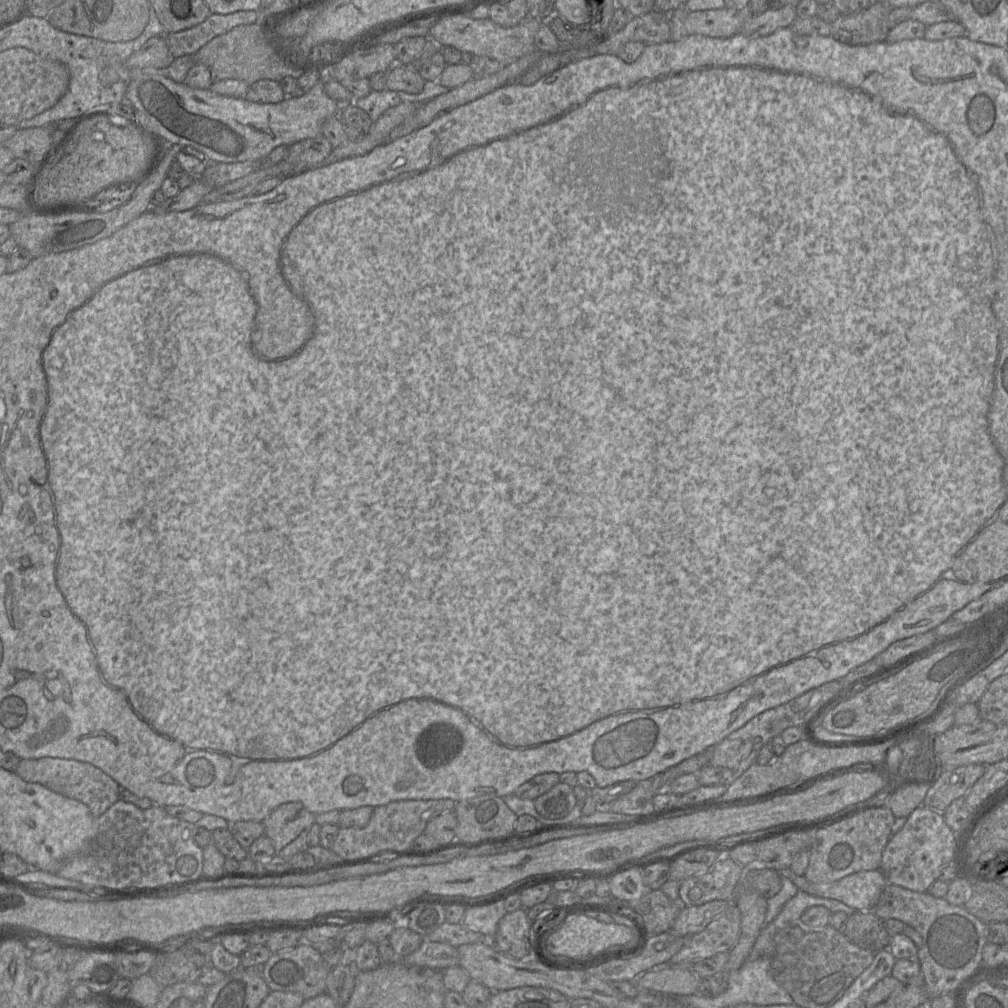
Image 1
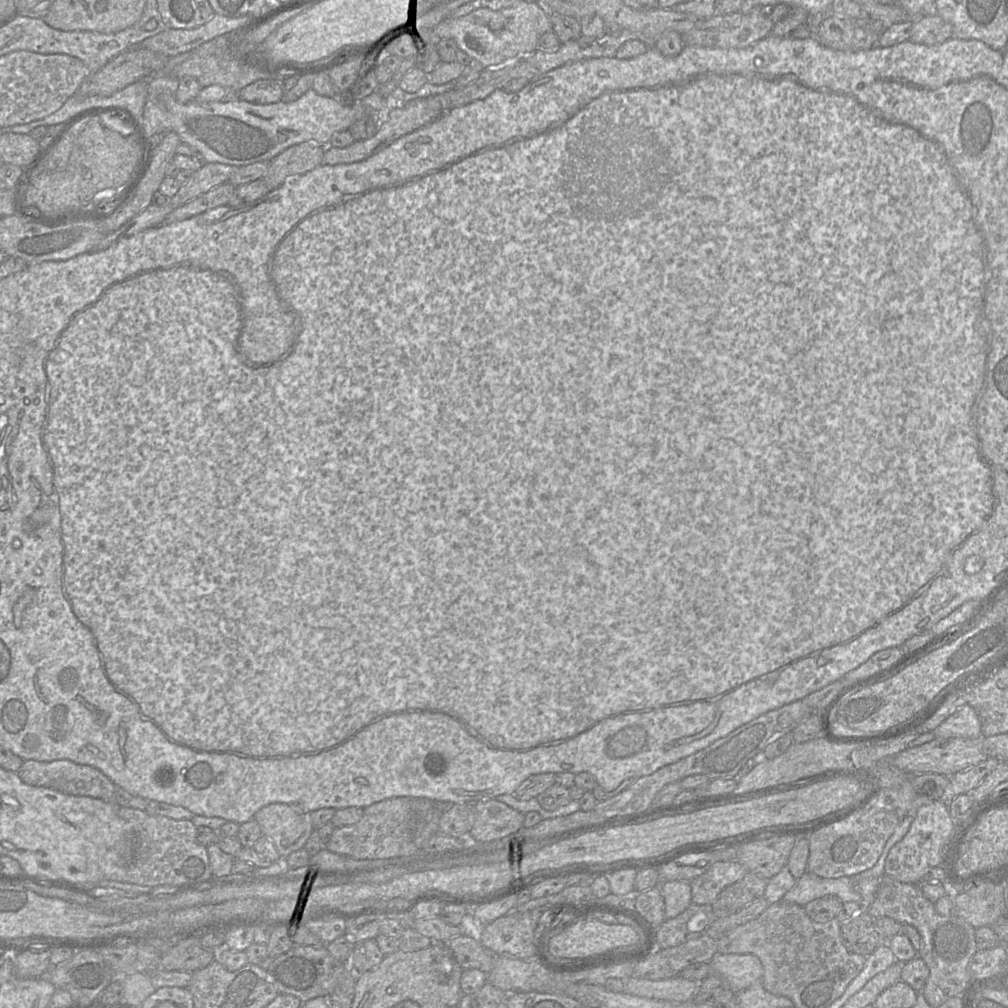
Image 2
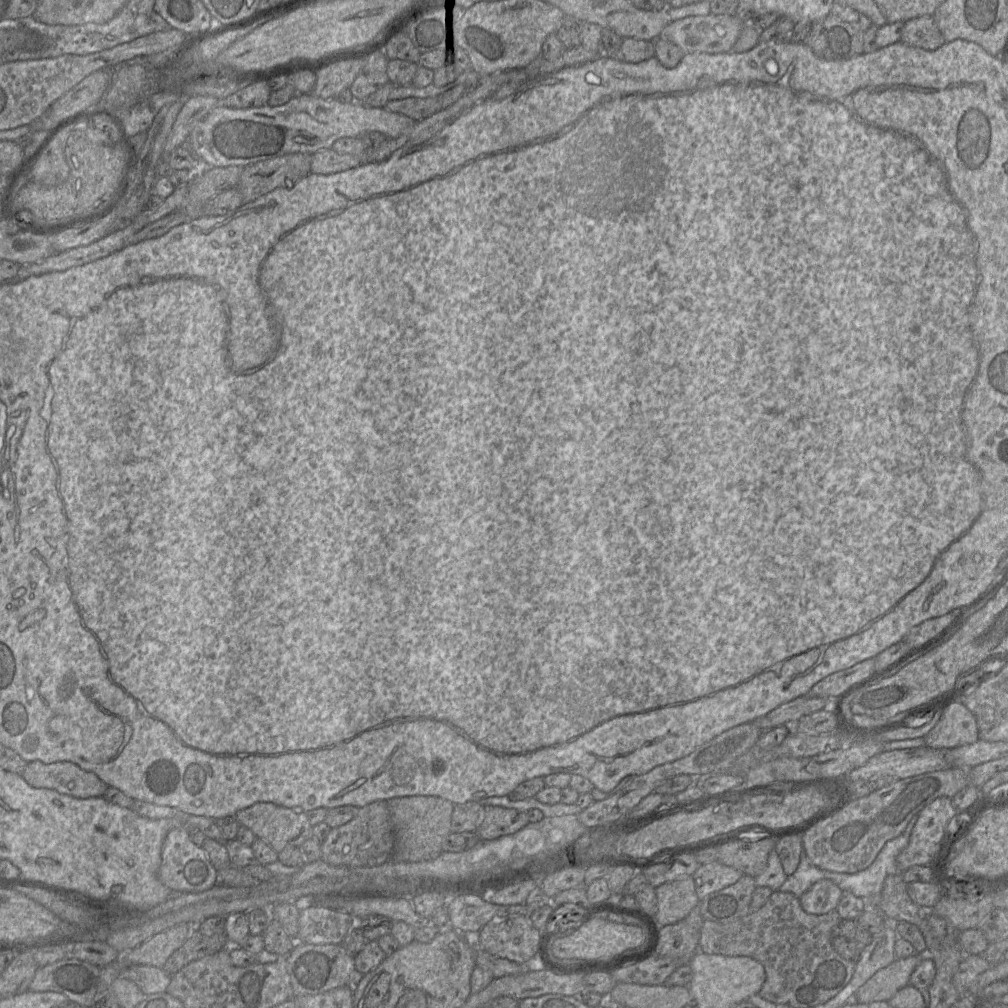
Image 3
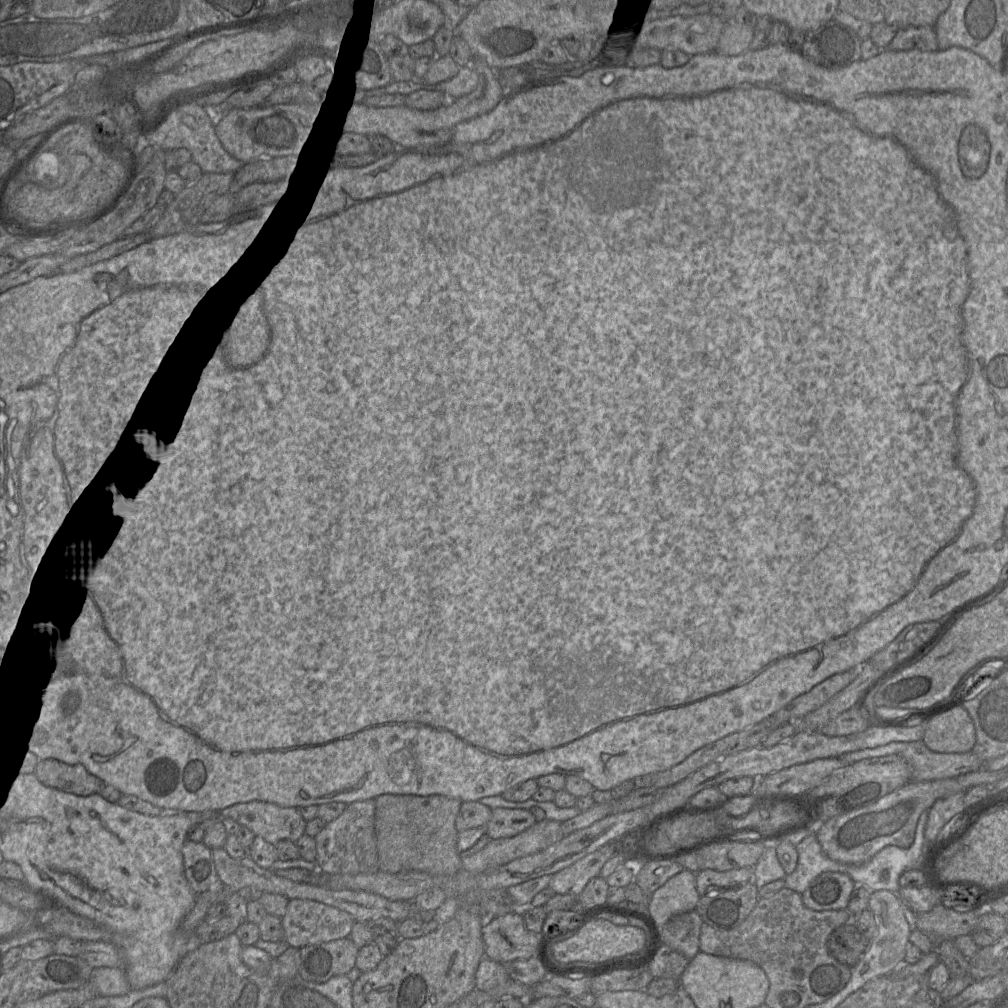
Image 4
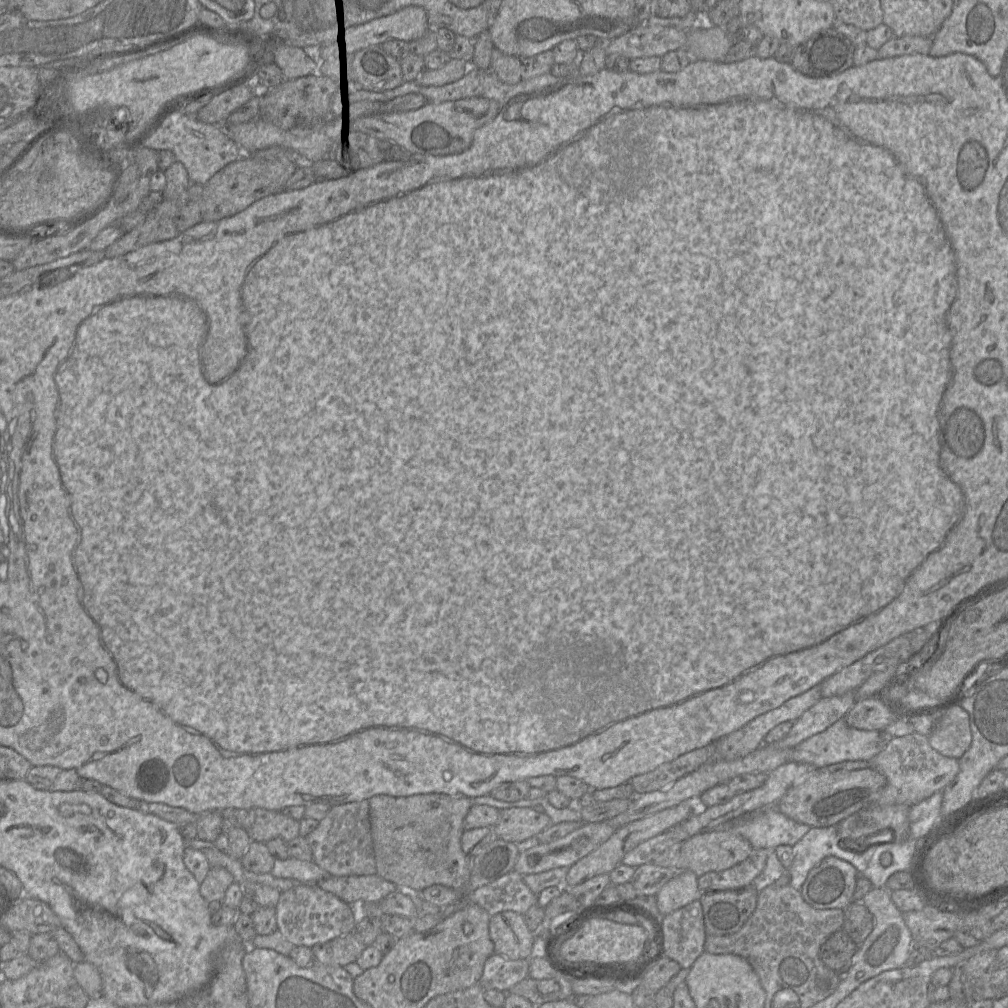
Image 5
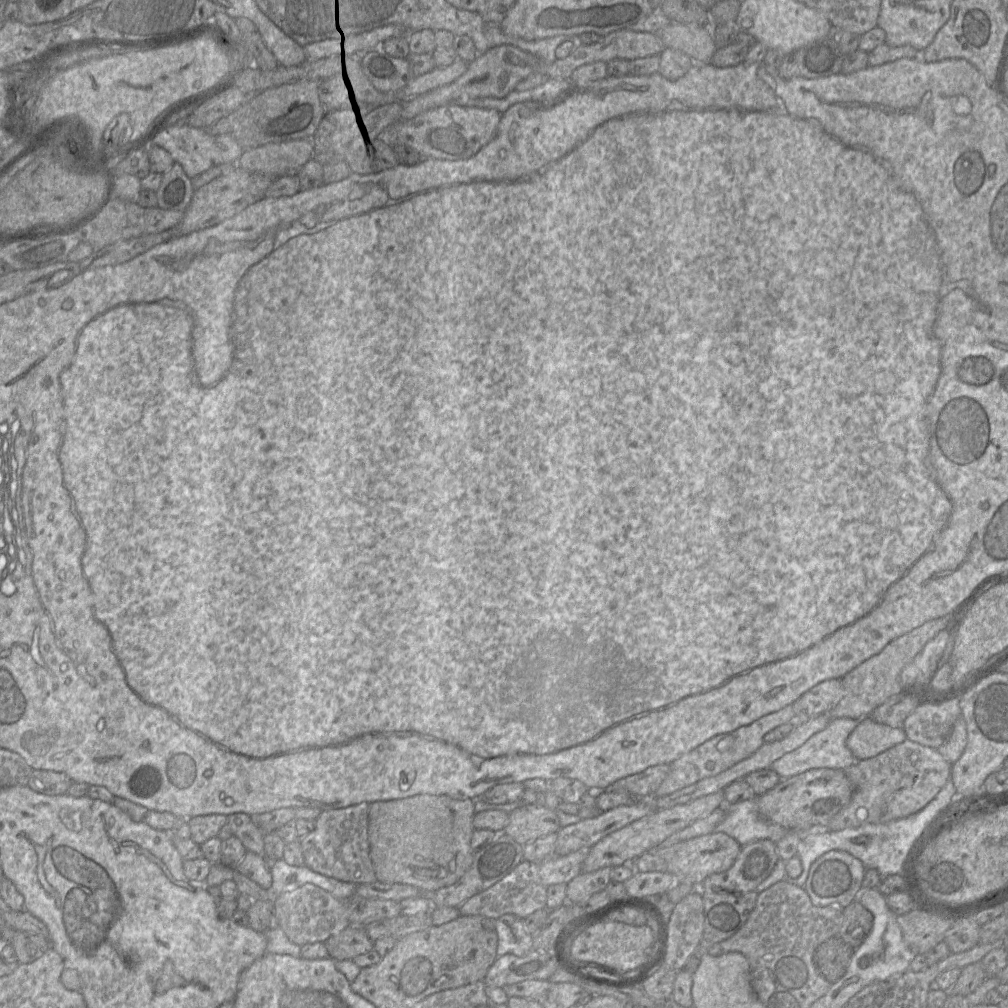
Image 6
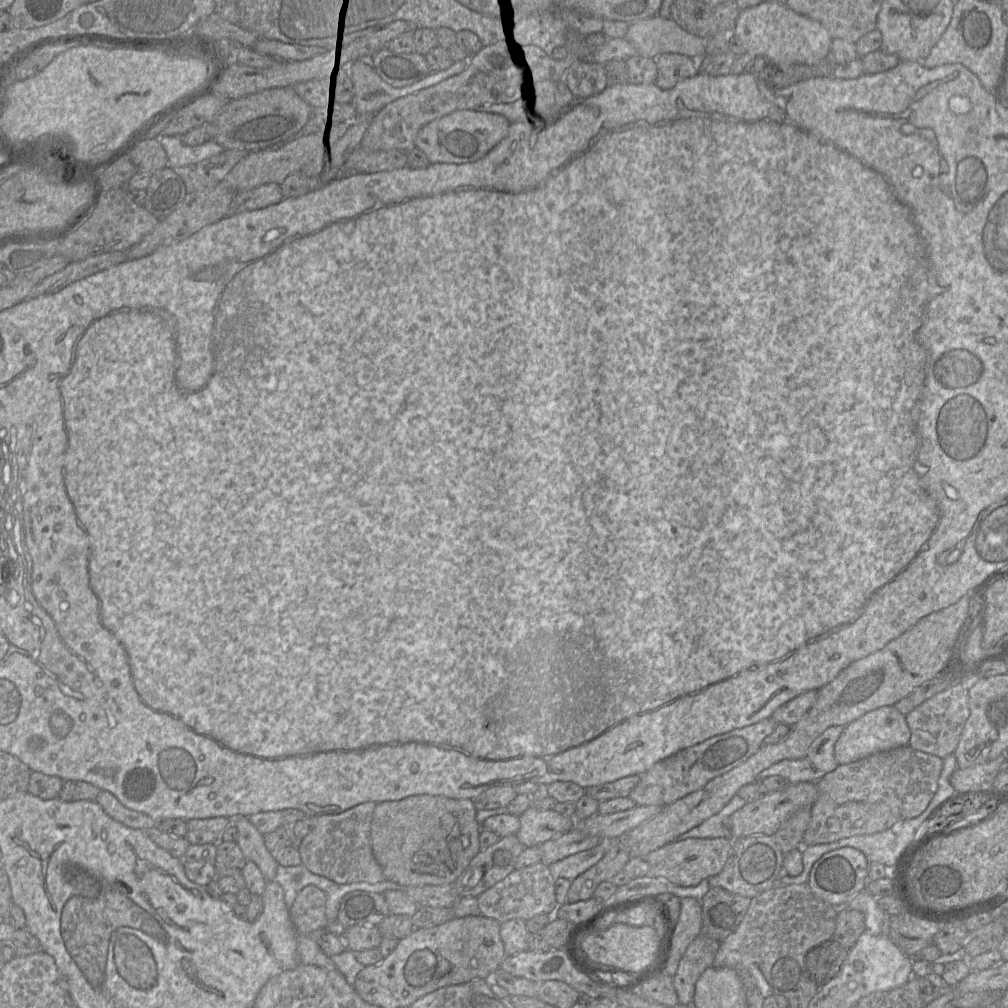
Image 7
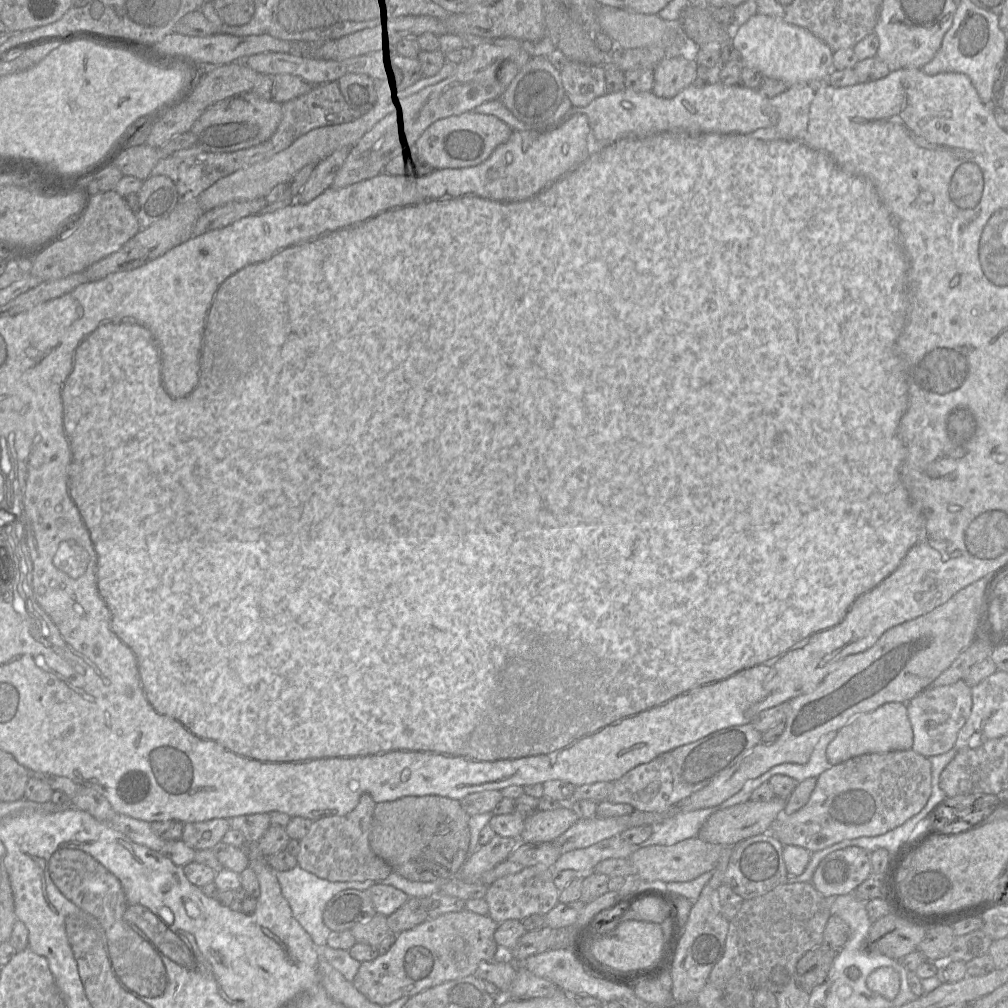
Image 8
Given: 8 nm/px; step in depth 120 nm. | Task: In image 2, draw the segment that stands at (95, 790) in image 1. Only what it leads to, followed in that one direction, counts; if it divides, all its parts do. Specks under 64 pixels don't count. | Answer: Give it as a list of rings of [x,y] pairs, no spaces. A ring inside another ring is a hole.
[[[68,759],[53,761],[25,760],[18,775],[23,782],[56,789],[69,795],[90,796],[105,802],[115,802],[116,784],[99,769],[85,764],[78,764]]]

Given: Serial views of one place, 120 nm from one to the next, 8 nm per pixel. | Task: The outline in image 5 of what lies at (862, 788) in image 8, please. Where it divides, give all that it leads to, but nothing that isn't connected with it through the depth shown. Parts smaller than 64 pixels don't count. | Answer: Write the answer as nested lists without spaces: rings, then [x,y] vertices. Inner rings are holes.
[[[916,732],[903,737],[887,738],[882,751],[869,761],[886,779],[885,787],[873,806],[918,804],[942,791],[956,777],[959,771],[958,760],[938,753],[930,746],[928,736]]]

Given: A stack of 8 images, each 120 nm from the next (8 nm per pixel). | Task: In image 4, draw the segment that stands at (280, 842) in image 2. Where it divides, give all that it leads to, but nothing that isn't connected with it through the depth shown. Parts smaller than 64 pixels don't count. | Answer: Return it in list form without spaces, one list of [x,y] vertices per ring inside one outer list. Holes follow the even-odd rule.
[[[266,801],[238,803],[218,813],[220,821],[221,818],[232,818],[272,845],[281,840],[296,842],[305,834],[307,823],[299,809]]]

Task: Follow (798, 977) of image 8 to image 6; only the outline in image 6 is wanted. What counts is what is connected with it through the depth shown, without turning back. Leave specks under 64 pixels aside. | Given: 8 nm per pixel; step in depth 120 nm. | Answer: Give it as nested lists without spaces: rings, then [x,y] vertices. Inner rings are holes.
[[[835,936],[816,948],[813,962],[818,971],[833,984],[845,974],[854,951],[855,948],[850,944]]]

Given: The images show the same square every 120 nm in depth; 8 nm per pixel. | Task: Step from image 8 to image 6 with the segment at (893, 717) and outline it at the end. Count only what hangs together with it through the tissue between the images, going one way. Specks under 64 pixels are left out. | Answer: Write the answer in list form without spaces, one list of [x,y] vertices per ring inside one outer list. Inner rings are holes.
[[[870,717],[859,720],[846,740],[846,746],[857,760],[877,756],[907,739],[902,727],[890,727]]]

